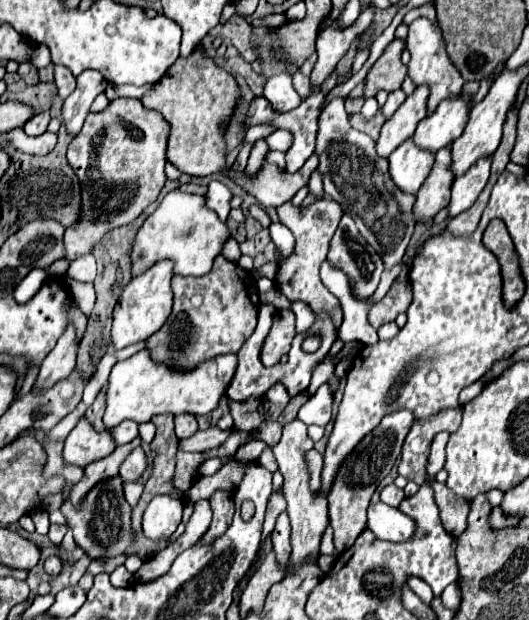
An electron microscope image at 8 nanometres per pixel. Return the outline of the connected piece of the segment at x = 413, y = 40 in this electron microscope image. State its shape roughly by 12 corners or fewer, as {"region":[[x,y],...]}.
{"region":[[418,18],[406,38],[408,76],[428,84],[428,112],[456,96],[464,78],[440,24]]}

